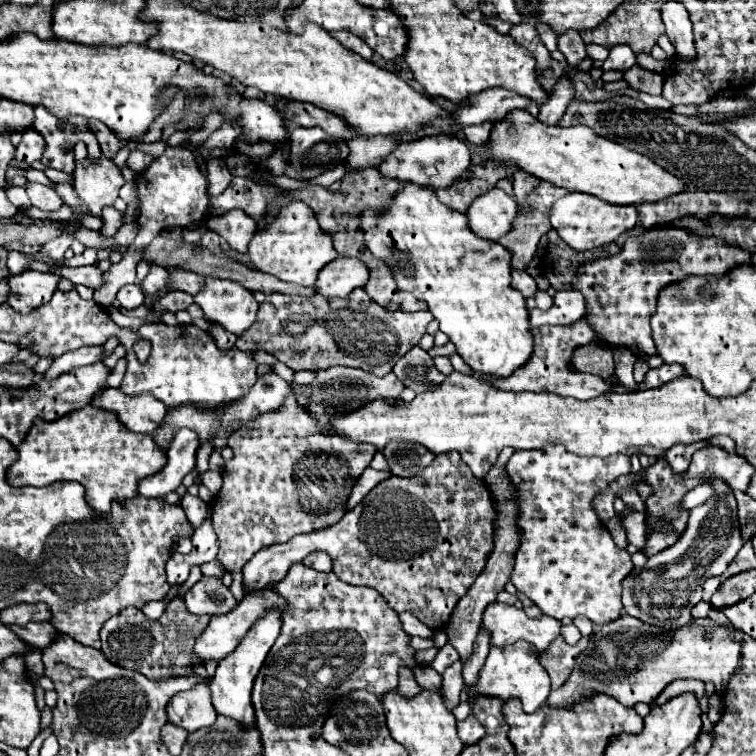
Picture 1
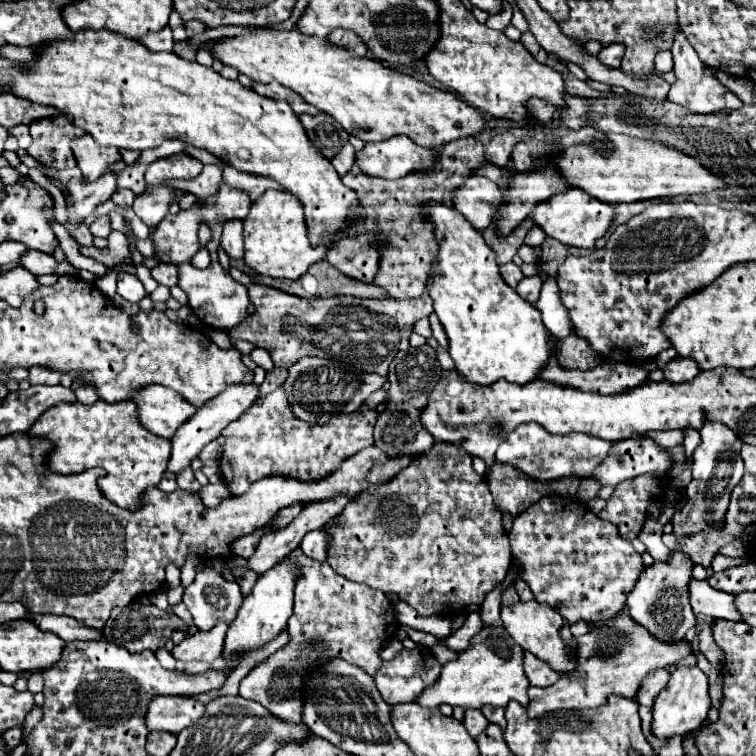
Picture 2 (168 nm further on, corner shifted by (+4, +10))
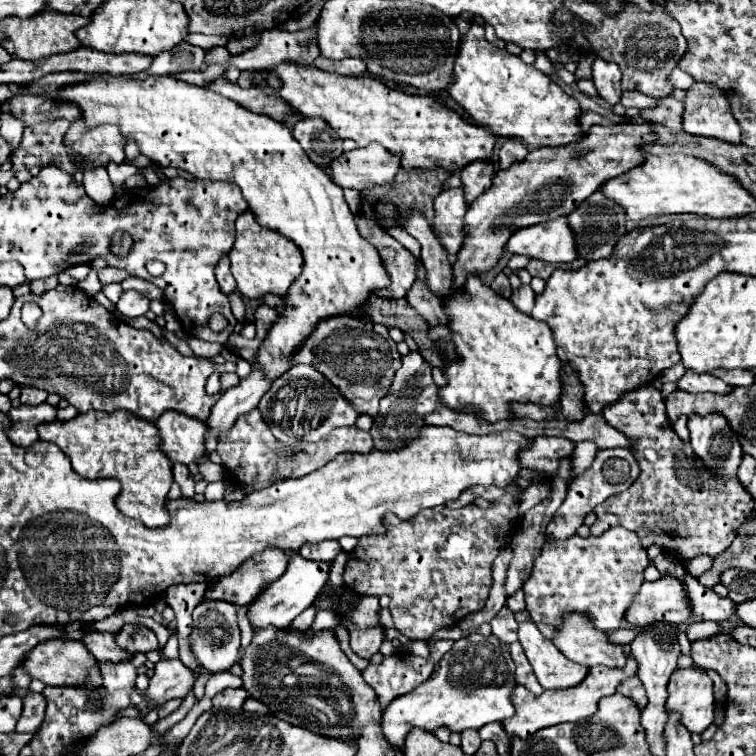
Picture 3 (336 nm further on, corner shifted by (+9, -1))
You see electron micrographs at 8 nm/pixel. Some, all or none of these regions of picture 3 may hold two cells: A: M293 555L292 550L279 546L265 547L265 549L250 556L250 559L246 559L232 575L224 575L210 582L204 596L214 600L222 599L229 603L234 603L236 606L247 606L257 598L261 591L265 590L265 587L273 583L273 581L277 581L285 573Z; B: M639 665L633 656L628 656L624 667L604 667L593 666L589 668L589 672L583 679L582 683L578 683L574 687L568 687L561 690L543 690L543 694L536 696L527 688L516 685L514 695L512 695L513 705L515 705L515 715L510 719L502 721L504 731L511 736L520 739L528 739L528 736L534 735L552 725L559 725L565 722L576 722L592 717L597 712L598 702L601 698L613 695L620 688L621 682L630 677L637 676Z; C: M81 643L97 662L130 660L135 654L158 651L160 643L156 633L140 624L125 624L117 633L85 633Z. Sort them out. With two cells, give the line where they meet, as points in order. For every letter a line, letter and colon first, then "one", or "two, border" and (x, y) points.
A: one
B: one
C: two, border (114, 634), (115, 643), (131, 655)

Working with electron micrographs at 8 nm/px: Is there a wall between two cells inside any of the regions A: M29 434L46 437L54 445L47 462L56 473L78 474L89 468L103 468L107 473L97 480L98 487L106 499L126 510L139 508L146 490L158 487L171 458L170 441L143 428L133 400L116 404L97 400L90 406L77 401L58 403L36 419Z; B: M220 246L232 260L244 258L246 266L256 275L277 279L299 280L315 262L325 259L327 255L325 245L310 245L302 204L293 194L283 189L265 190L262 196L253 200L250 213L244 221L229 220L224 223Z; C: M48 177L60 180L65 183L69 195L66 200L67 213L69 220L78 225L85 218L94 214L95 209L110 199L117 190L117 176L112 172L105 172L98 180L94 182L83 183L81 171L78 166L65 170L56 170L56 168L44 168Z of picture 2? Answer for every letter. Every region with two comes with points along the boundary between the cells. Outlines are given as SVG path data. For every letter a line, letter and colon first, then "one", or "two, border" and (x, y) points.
A: one
B: two, border (243, 221), (242, 239), (243, 257)
C: one

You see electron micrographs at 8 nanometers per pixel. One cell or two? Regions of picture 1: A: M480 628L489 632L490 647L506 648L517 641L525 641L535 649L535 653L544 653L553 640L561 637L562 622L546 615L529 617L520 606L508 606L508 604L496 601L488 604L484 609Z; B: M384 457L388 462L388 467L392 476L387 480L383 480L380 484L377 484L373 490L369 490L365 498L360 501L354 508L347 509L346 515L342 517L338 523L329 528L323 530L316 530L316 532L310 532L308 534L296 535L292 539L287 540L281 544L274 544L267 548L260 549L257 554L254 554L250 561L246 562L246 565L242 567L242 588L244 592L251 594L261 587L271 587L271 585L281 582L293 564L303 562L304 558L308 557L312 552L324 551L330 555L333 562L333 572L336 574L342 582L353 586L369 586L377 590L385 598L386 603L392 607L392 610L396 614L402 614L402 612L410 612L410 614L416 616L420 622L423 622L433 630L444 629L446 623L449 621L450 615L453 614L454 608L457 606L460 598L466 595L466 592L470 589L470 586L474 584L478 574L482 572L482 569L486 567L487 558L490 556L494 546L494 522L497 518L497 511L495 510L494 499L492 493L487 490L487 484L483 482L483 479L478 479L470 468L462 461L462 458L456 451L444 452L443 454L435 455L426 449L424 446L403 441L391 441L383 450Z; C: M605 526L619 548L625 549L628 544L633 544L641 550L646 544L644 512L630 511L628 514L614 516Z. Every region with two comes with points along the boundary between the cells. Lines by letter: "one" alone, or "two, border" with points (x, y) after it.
A: one
B: two, border (435, 455), (424, 469), (413, 476), (401, 477), (392, 475)
C: two, border (620, 515), (620, 524), (629, 543)

